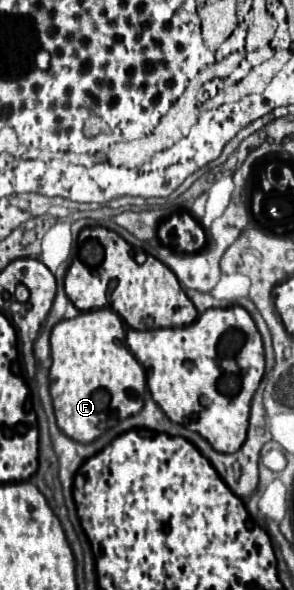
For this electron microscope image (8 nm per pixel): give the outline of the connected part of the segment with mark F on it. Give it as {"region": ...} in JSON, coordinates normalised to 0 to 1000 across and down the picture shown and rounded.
{"region":[[[367,522],[279,529],[245,542],[211,542],[170,569],[177,624],[170,668],[190,715],[224,739],[259,749],[313,749],[401,715],[469,702],[490,688],[497,627],[435,593],[429,553]]]}

